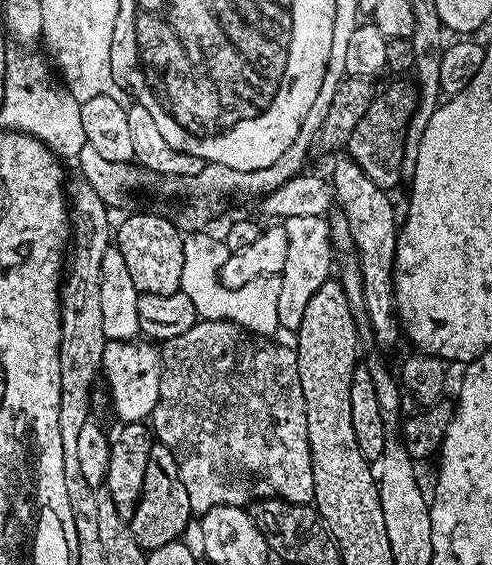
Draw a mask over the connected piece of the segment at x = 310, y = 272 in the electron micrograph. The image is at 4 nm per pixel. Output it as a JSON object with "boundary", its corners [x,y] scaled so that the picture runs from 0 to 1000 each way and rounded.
{"boundary":[[[581,386],[579,411],[583,435],[579,437],[579,473],[565,485],[567,520],[563,522],[563,550],[559,563],[567,568],[569,584],[606,586],[612,565],[620,558],[620,543],[628,543],[628,529],[669,494],[669,444],[665,427],[648,414],[642,393],[634,386]]]}

